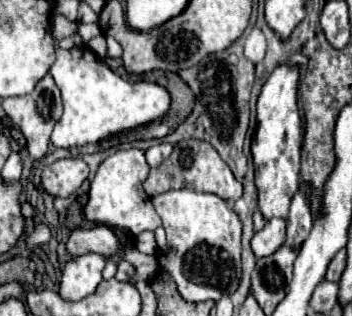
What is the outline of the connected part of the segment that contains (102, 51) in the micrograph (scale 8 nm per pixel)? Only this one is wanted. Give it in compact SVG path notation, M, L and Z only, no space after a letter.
M97 35L97 37L89 39L89 41L85 43L85 47L89 47L89 49L91 49L95 55L99 55L101 59L107 57L107 43L105 43L105 37L103 37L103 35Z

